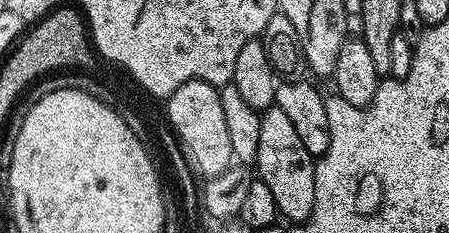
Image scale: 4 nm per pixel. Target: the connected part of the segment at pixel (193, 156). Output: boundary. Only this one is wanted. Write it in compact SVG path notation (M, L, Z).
M191 80L178 86L178 90L174 90L174 94L167 97L166 104L168 104L167 123L175 133L189 165L197 173L200 171L201 177L217 176L227 168L233 167L230 134L226 130L226 118L222 115L222 102L217 85Z

